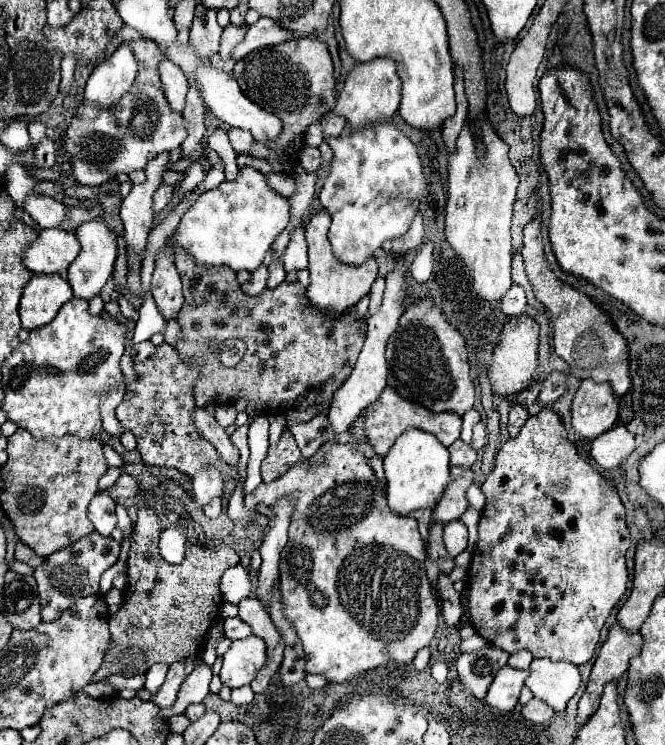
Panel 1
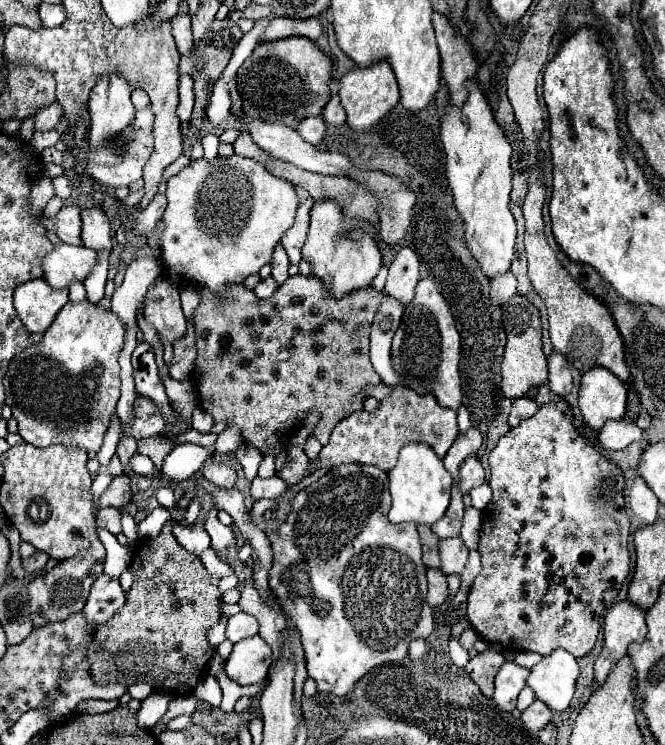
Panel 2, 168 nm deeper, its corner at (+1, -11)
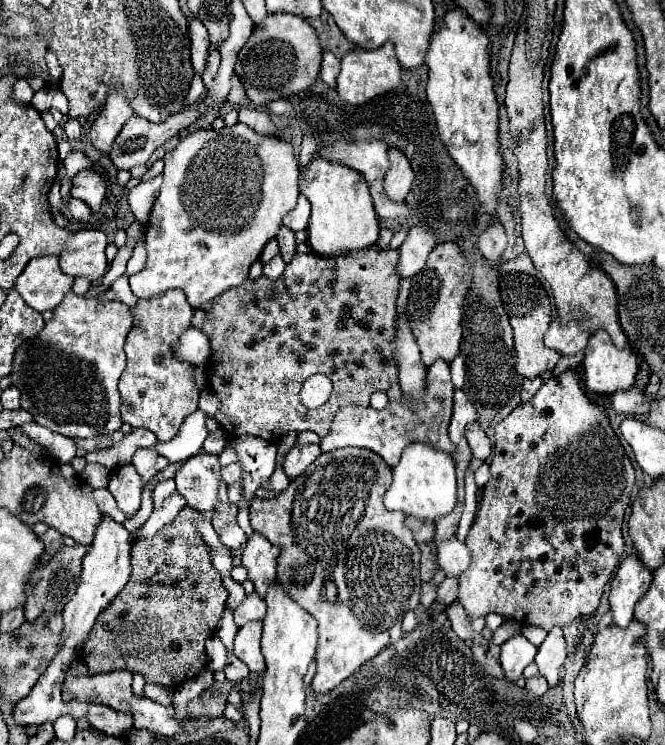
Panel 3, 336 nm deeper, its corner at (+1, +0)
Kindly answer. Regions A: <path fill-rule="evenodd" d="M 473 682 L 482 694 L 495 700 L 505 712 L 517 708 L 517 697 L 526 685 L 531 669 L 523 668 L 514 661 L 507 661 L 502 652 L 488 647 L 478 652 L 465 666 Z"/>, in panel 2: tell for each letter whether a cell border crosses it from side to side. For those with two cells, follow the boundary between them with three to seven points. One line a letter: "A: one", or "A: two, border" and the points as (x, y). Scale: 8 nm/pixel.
A: two, border (507, 661), (497, 669), (494, 676), (493, 698)

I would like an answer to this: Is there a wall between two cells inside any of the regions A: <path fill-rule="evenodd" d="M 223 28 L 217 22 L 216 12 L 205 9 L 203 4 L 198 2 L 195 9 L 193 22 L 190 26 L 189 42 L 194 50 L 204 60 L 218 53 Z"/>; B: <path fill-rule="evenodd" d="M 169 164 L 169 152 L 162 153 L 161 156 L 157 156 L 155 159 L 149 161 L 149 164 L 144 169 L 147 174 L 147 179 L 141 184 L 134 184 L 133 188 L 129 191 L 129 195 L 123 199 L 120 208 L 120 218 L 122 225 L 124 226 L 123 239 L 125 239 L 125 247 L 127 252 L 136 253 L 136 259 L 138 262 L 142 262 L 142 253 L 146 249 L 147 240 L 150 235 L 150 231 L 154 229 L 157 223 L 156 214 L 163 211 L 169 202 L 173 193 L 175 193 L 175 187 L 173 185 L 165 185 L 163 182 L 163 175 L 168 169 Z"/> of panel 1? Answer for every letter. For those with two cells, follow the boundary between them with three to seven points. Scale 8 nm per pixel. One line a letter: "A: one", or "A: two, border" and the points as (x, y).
A: one
B: two, border (162, 184), (157, 187), (151, 197), (152, 209), (156, 213)

